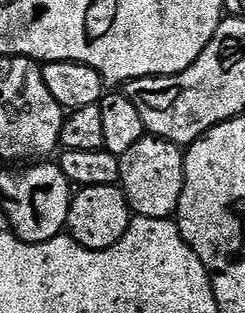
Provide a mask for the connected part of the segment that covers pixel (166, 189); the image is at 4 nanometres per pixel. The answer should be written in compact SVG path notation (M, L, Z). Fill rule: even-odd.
M143 137L120 156L122 178L120 186L130 203L131 212L144 219L169 219L177 212L186 180L186 161L179 144L166 139Z

